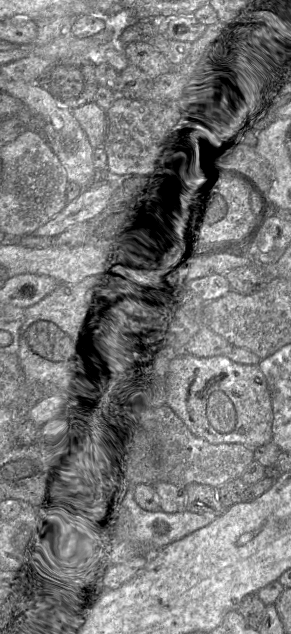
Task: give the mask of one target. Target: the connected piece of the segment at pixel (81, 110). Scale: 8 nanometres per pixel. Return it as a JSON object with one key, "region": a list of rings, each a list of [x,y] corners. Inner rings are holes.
{"region":[[[92,102],[74,109],[72,113],[87,135],[91,146],[94,149],[103,148],[107,128],[106,112]]]}

